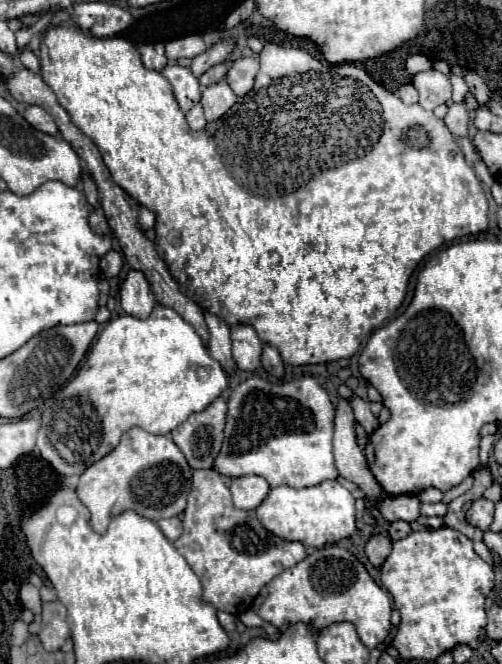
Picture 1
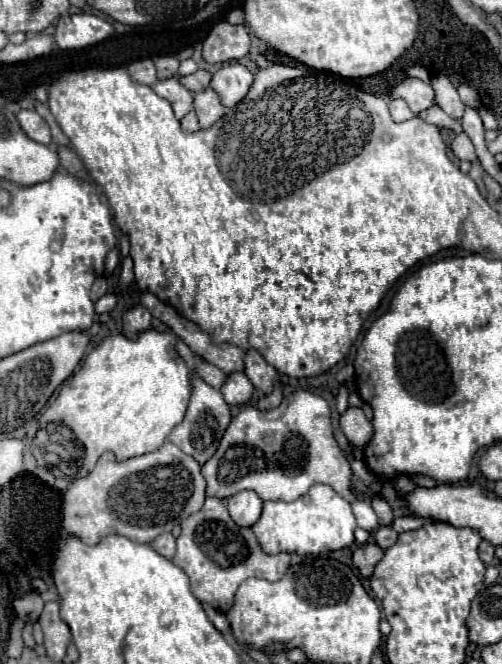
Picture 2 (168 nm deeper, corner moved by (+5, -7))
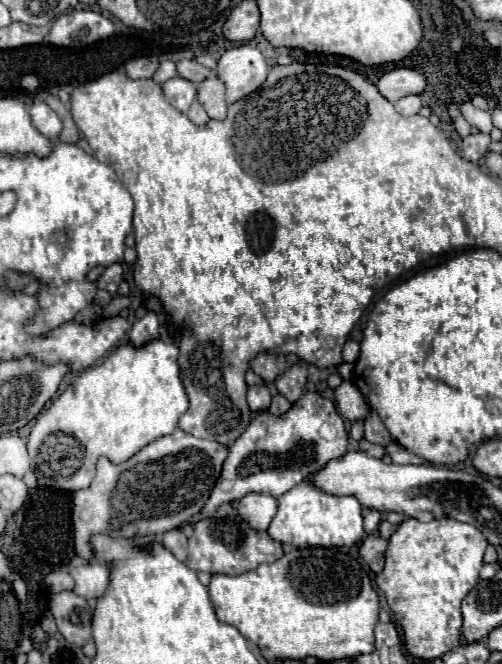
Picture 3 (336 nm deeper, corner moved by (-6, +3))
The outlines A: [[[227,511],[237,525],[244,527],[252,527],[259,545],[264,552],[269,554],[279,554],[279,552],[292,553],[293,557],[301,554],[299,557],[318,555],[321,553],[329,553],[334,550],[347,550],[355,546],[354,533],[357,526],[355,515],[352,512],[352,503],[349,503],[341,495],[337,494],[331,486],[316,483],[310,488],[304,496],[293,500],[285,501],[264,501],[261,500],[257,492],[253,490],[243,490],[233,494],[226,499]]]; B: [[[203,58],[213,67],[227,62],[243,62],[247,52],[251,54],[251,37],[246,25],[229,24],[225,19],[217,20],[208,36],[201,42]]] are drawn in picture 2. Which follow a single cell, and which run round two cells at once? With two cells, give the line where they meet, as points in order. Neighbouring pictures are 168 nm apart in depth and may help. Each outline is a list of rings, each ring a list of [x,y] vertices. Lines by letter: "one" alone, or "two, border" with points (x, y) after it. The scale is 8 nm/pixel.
A: two, border (264, 501), (260, 516), (252, 524), (252, 527)
B: one

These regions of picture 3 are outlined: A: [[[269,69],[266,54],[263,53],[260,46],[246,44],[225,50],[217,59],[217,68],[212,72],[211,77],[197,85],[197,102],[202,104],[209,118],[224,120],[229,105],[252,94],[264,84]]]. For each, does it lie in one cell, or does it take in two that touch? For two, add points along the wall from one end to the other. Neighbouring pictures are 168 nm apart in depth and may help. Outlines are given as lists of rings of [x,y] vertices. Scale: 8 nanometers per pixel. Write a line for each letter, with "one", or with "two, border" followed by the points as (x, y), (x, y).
A: two, border (214, 72), (223, 83), (224, 97), (228, 105)

